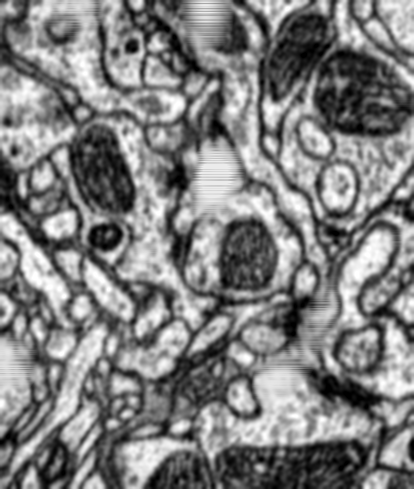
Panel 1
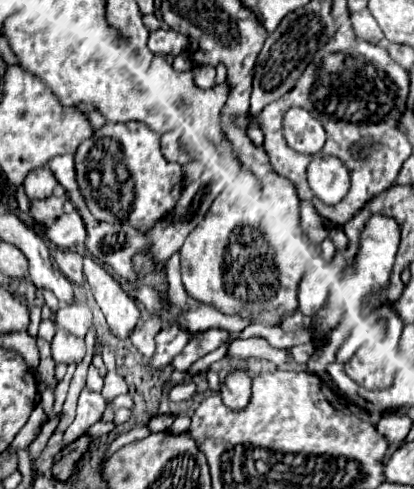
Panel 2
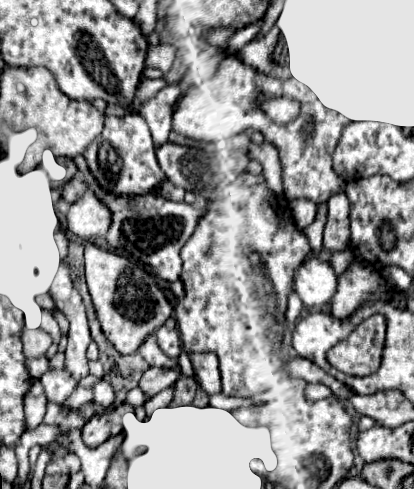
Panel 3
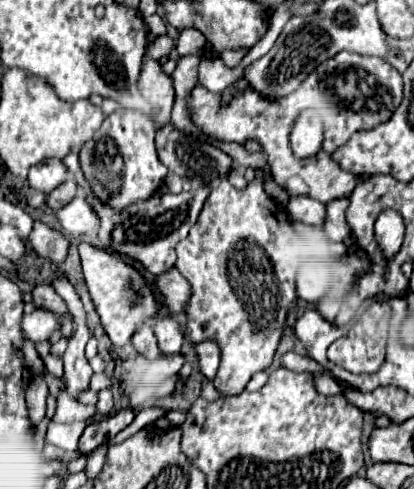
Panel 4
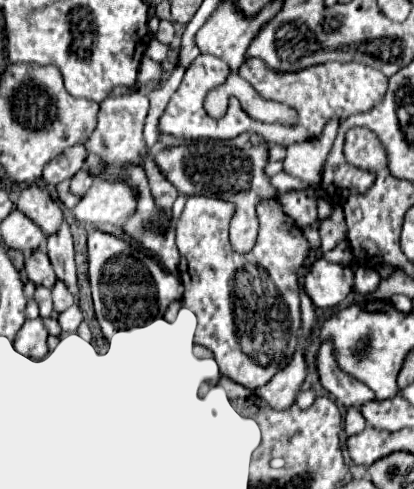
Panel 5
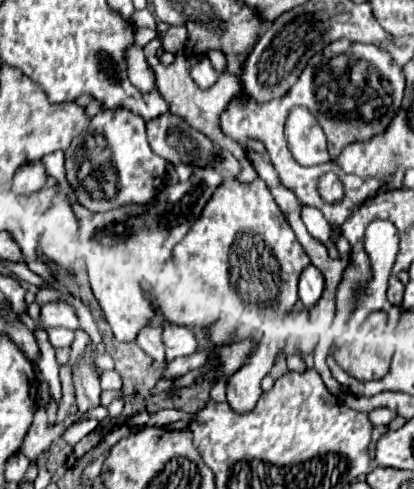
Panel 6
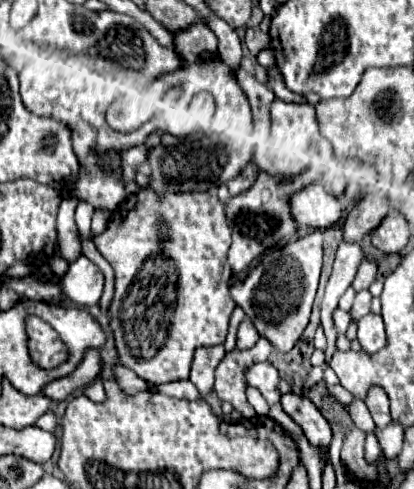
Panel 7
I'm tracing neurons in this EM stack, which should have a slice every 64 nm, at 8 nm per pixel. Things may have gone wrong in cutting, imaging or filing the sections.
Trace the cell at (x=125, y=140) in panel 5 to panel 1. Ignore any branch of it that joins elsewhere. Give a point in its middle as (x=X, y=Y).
(x=119, y=174)

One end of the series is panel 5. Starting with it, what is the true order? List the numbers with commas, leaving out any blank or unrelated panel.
5, 7, 3, 4, 6, 2, 1

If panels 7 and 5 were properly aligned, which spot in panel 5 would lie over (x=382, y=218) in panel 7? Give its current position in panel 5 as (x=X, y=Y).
(x=26, y=221)

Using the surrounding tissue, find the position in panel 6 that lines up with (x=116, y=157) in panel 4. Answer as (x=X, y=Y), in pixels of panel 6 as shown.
(x=106, y=152)

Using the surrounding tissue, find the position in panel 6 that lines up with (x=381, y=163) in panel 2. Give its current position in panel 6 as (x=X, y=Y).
(x=380, y=171)

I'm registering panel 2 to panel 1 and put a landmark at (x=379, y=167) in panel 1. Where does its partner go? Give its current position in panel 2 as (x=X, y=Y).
(x=373, y=160)

